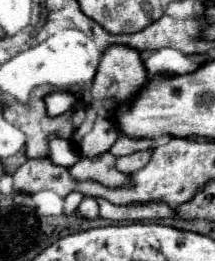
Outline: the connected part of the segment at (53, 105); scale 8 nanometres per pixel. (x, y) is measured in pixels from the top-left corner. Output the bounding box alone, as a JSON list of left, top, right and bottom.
[43,92,83,118]

